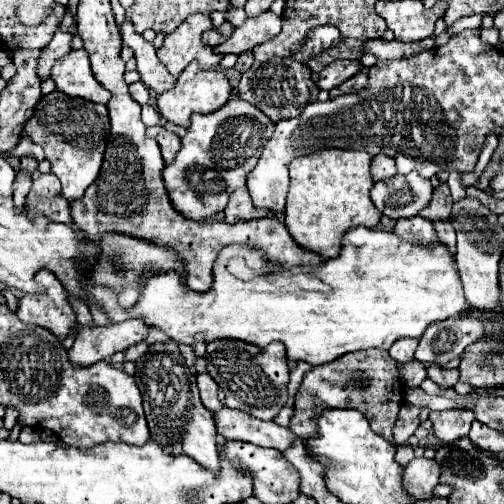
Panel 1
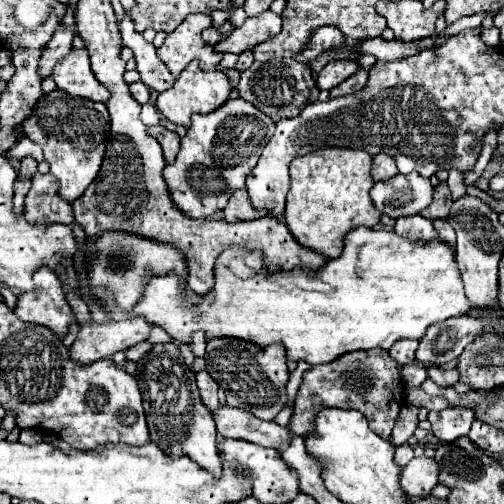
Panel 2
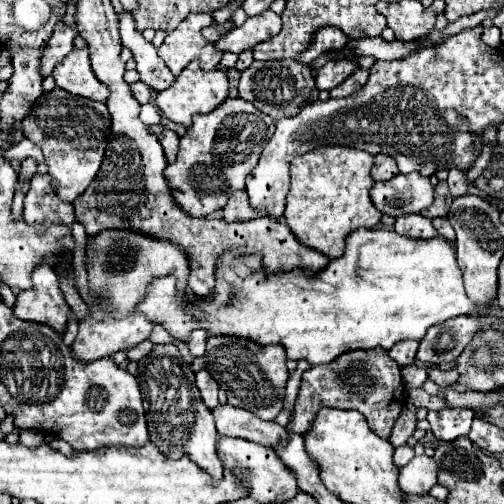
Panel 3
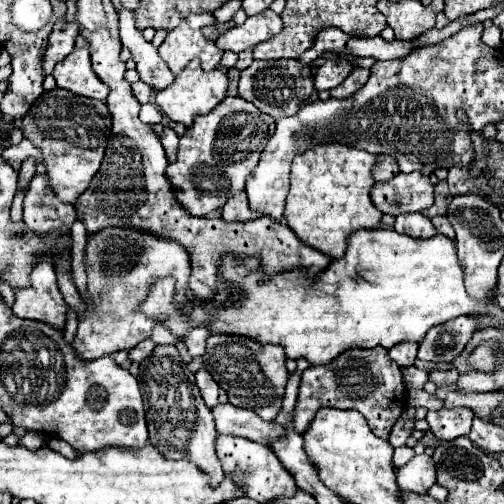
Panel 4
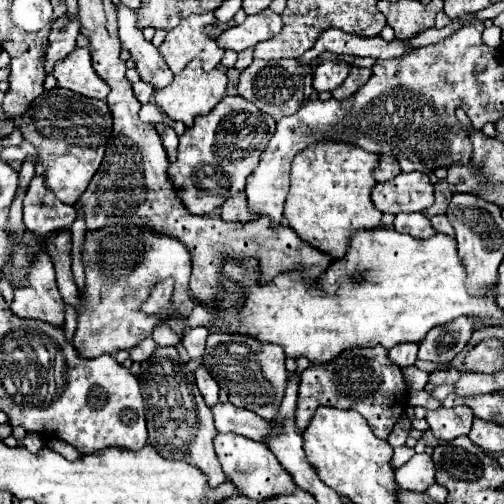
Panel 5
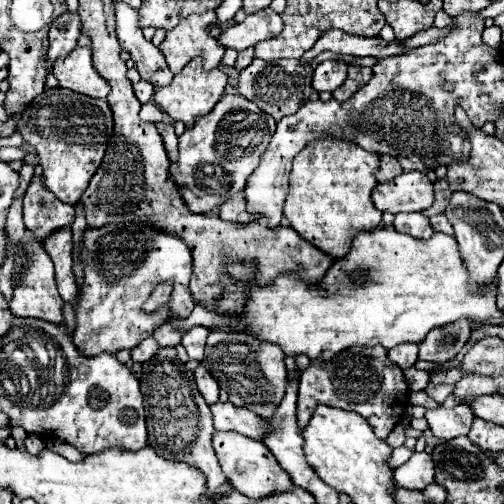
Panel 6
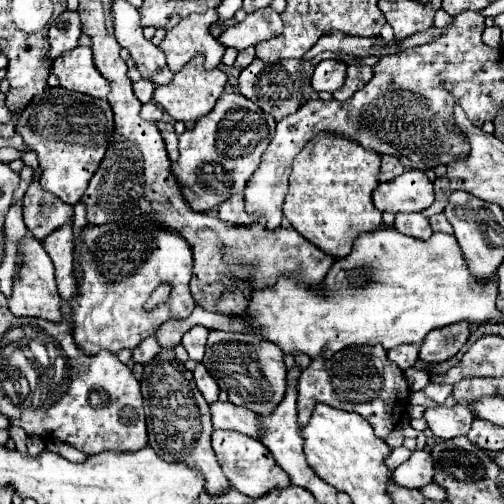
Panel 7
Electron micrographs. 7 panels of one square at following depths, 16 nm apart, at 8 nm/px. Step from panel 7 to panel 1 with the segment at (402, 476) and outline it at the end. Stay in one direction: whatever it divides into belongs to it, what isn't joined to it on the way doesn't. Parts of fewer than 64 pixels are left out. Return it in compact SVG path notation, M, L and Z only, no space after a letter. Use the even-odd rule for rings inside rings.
M414 458L410 460L408 466L404 466L404 488L416 498L432 498L432 490L438 486L438 476L440 476L440 466L426 458Z

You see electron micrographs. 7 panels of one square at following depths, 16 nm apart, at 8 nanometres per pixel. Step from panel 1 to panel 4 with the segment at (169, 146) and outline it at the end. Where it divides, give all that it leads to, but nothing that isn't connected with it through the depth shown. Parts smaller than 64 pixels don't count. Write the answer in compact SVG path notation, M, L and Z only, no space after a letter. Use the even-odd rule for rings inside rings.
M156 124L154 126L154 132L160 136L162 140L162 146L166 150L166 156L168 156L168 162L174 162L176 160L176 152L178 152L178 136L172 128L164 126L164 124Z

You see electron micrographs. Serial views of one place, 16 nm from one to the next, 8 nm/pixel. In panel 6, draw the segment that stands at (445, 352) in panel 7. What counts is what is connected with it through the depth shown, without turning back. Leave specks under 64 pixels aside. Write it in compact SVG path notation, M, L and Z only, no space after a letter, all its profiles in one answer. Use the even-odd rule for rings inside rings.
M458 320L458 322L446 324L444 328L434 328L432 332L428 332L426 340L420 344L418 358L434 364L448 362L468 342L470 332L472 332L470 320Z

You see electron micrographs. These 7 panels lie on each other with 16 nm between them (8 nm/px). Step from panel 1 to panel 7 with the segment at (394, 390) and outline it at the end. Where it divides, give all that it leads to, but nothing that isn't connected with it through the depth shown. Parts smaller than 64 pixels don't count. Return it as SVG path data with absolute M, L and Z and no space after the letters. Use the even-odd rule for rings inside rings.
M348 346L336 352L332 358L318 356L302 370L298 380L298 424L308 424L314 404L322 402L332 408L352 410L364 416L378 438L386 438L402 418L402 410L408 408L410 388L402 370L388 360L386 350L378 346Z

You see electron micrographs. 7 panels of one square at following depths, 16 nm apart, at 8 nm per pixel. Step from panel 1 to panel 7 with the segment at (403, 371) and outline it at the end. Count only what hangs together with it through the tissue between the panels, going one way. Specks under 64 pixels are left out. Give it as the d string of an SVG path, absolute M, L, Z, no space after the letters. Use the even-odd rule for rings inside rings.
M416 368L404 370L404 376L406 376L412 390L422 390L430 382L430 376L424 370L416 370Z

